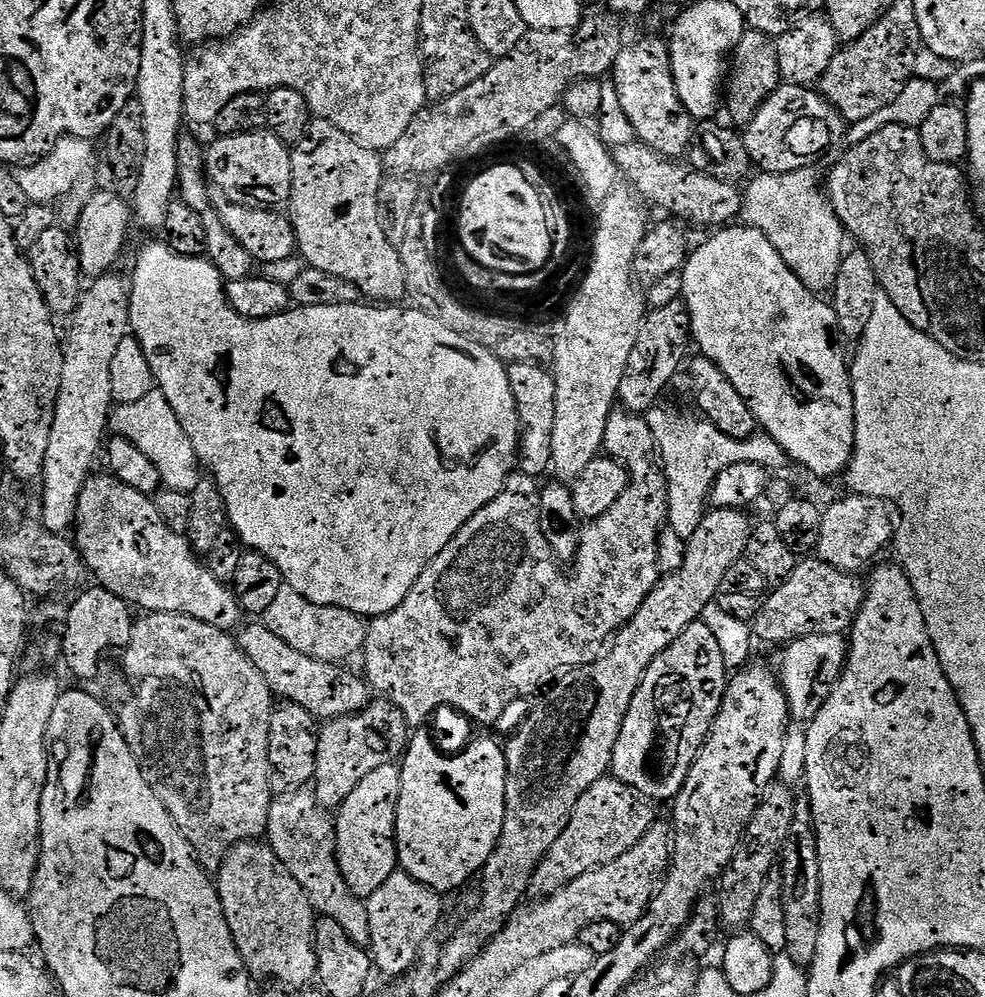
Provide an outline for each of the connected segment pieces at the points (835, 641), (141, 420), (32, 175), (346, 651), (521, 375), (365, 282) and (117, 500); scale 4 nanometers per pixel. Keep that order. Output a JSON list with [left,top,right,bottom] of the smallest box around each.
[[778,634,848,722],[109,388,204,496],[14,136,98,213],[262,583,367,664],[507,363,556,478],[290,119,408,302],[74,474,242,629]]

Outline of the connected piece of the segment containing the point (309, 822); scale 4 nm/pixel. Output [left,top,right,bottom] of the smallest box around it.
[266,790,370,945]

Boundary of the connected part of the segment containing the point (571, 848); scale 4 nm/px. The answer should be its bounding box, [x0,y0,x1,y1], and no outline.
[531,778,658,898]

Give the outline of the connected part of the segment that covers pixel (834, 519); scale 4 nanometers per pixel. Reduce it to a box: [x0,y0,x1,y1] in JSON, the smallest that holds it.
[817,493,895,573]

